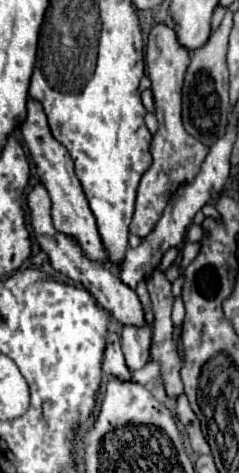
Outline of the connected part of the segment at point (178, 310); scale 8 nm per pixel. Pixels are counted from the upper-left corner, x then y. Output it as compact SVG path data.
M181 297L175 298L171 317L175 327L182 326L185 317L185 307Z

